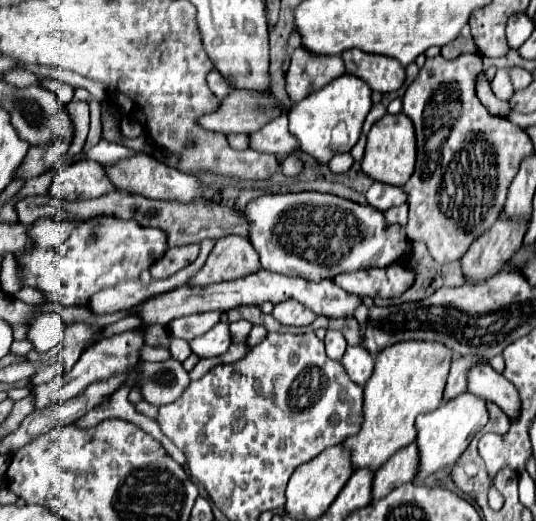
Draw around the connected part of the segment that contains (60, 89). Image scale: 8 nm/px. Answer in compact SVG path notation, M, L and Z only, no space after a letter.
M41 79L40 86L56 94L59 101L67 105L73 97L74 89L66 83L60 83L57 80Z

